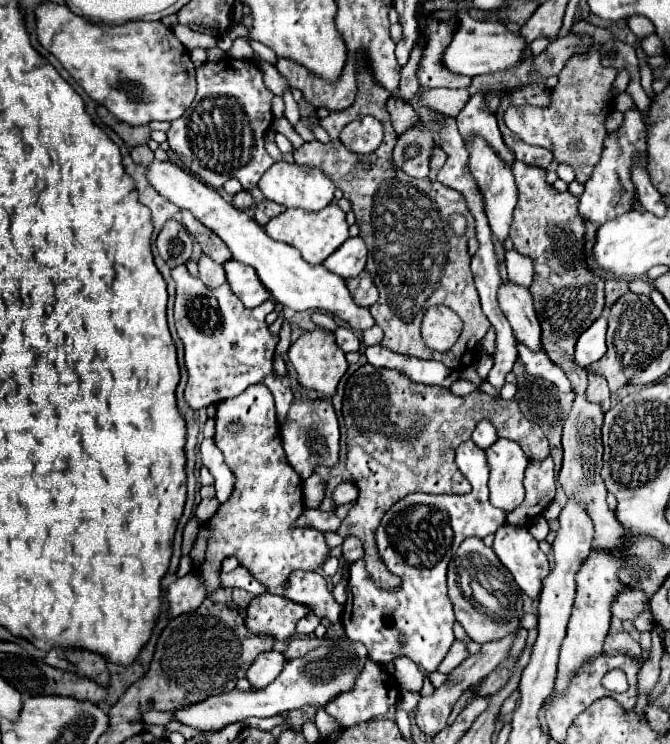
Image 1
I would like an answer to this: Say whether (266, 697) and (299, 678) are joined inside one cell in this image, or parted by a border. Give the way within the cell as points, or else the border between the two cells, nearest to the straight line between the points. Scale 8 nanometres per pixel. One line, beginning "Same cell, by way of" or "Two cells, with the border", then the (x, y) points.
Same cell, by way of (285, 694)

